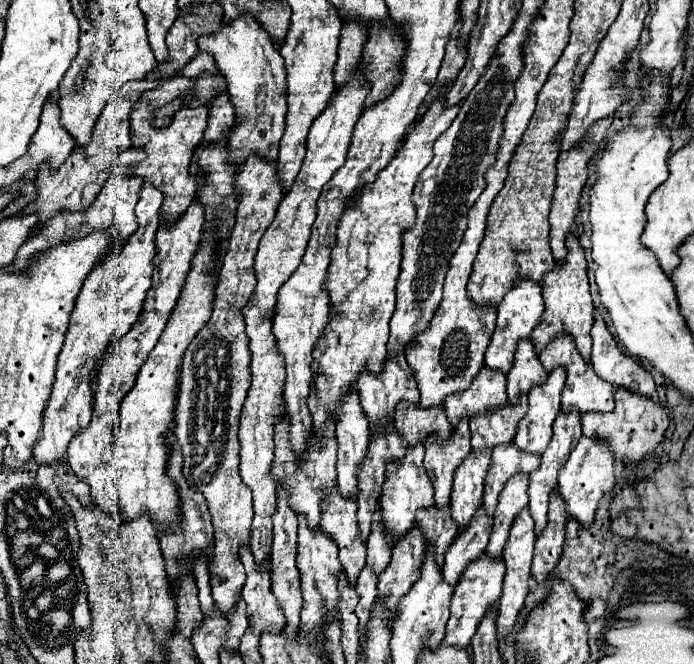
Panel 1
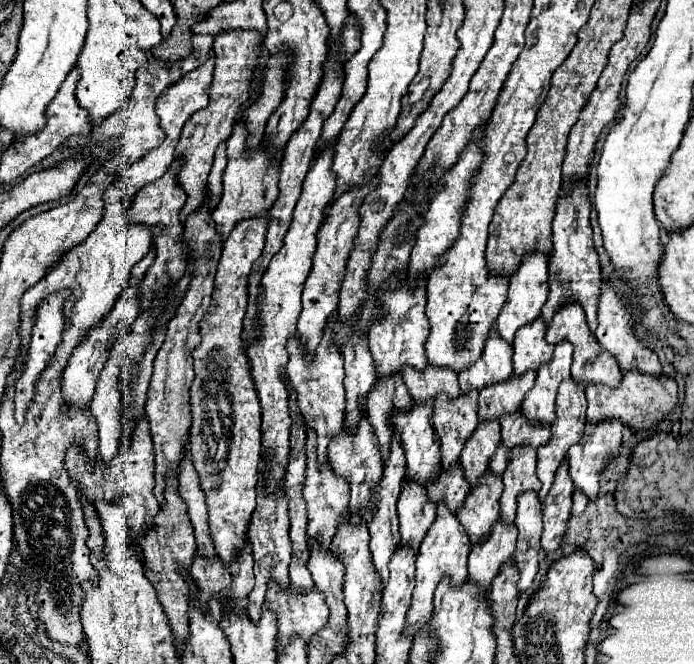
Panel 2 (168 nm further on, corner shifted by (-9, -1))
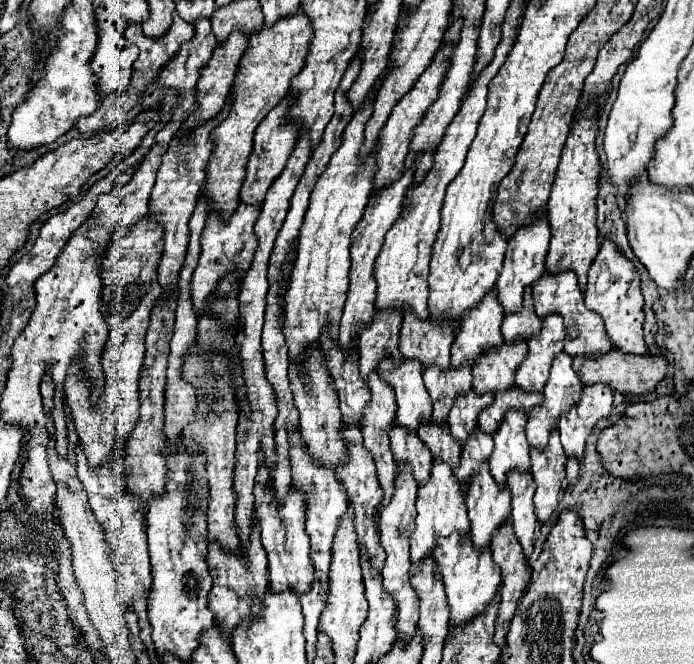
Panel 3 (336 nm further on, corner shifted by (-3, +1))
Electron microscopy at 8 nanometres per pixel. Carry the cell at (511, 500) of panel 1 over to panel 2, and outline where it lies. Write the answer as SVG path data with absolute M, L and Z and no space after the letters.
M517 445L509 453L509 463L503 473L503 495L501 495L501 519L505 523L513 523L515 509L517 509L517 497L527 489L539 489L541 483L535 475L535 457L537 451L529 445Z

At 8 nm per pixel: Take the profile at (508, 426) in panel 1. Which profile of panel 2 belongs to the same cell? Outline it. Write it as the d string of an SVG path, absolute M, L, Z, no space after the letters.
M525 371L523 375L509 377L509 381L481 389L479 391L479 419L515 413L521 407L525 393L533 387L533 381L535 381L535 371Z

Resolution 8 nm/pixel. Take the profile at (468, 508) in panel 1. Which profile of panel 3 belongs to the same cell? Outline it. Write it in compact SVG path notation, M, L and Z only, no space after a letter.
M469 391L467 395L461 395L449 415L449 431L451 437L455 437L461 445L467 443L467 439L473 435L479 419L479 411L489 407L493 403L495 395L475 395Z

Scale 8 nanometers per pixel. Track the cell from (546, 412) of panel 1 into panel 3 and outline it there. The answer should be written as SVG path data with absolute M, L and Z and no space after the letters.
M549 315L537 337L527 341L529 355L515 375L515 389L525 393L543 393L551 363L563 351L565 327L561 315Z

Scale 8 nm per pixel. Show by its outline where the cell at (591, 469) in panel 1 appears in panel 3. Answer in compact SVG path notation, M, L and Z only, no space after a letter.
M605 385L585 387L579 403L559 419L561 445L567 457L583 461L587 437L601 419L609 419L613 409L613 393Z

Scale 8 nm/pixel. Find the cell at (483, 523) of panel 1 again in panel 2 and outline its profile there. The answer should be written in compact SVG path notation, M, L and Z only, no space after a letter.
M487 471L481 475L477 487L471 489L471 493L467 493L463 507L457 509L457 517L465 525L471 543L483 539L497 521L501 489L501 477Z

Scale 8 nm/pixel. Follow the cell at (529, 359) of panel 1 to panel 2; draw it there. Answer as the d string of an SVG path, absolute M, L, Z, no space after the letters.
M539 317L539 321L533 321L533 325L523 325L521 329L517 329L517 337L513 339L513 369L515 373L525 373L527 369L539 369L545 361L549 361L549 357L553 355L553 345L549 345L545 341L545 321Z

